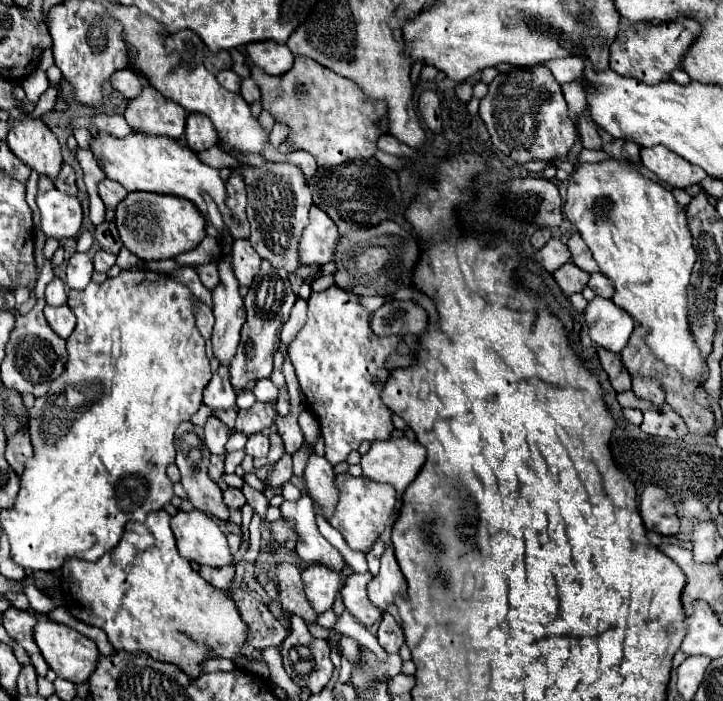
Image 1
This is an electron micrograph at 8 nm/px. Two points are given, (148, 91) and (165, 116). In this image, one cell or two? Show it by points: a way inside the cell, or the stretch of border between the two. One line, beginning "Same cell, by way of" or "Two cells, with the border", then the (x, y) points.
Same cell, by way of (160, 102)

